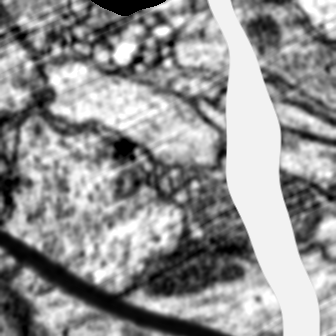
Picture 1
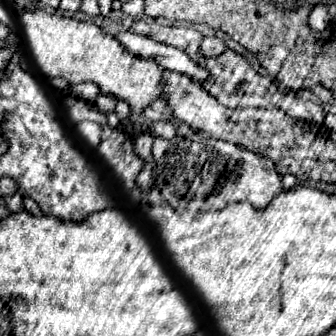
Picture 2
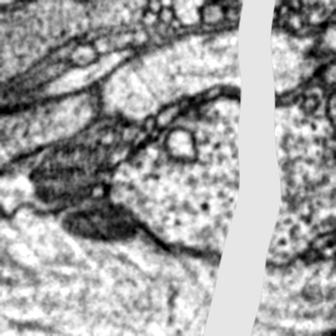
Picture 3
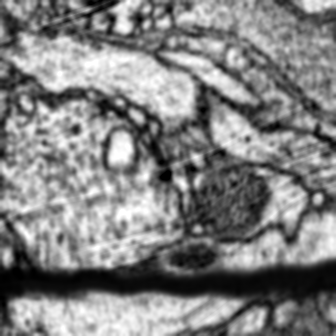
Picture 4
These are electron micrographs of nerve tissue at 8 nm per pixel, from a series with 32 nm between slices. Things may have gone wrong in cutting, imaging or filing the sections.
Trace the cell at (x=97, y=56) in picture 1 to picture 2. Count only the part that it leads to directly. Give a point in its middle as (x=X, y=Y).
(x=70, y=0)

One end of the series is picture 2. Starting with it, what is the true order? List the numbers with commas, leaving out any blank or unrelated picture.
2, 4, 3, 1

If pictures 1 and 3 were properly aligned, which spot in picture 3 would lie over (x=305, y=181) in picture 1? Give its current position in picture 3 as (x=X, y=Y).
(x=52, y=143)

